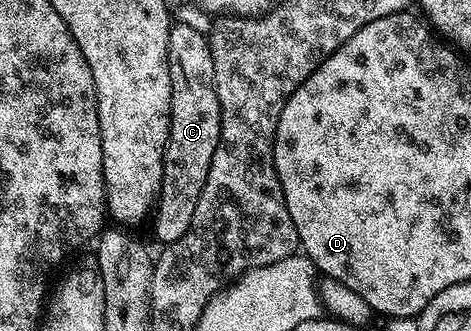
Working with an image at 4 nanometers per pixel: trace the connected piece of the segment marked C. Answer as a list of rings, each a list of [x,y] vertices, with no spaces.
[[[175,24],[170,31],[168,44],[170,67],[170,131],[164,148],[164,174],[160,184],[160,196],[156,198],[151,214],[152,233],[161,246],[182,239],[194,219],[194,207],[198,207],[198,195],[206,187],[206,175],[210,175],[210,163],[220,142],[220,108],[214,83],[214,59],[208,46],[208,37],[198,33],[190,25]]]

